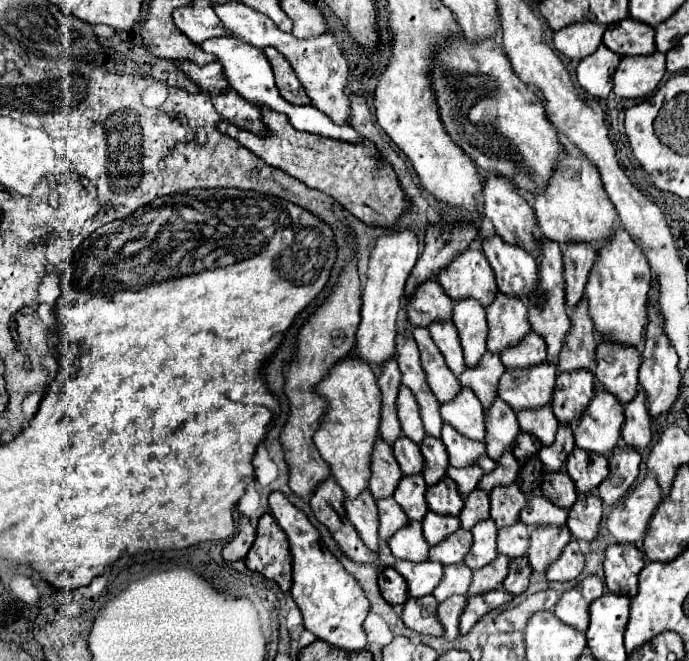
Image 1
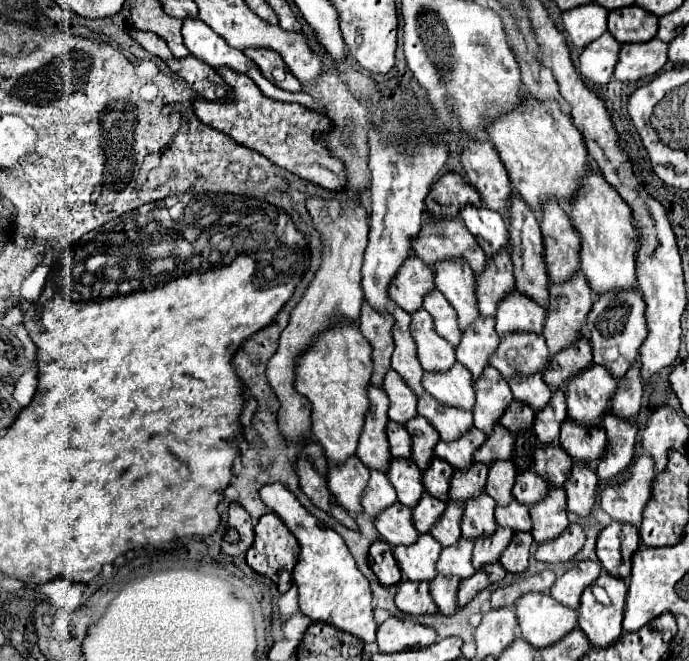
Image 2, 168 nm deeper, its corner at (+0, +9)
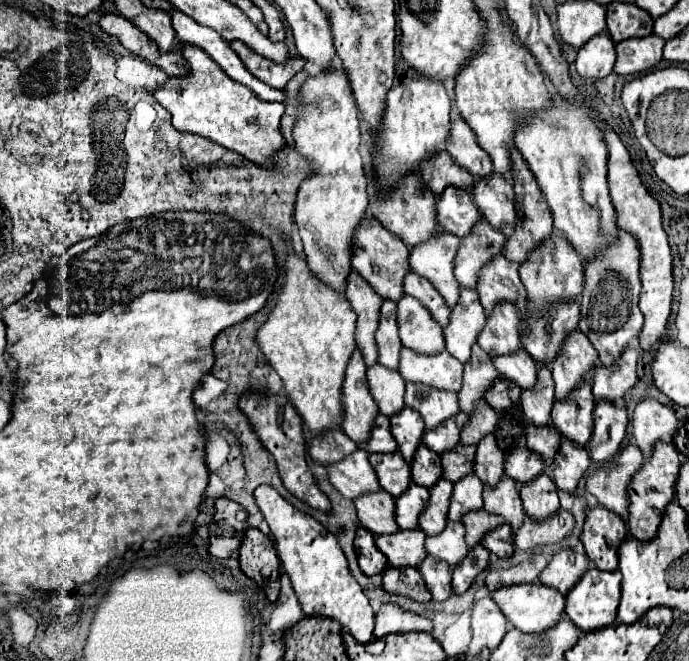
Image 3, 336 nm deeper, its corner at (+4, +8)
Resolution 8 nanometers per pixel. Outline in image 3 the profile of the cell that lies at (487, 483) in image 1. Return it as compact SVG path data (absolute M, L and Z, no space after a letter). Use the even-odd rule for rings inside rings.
M482 400L476 408L476 412L470 416L468 426L464 426L464 430L460 432L460 442L464 446L476 446L480 442L480 438L494 434L498 430L498 414Z

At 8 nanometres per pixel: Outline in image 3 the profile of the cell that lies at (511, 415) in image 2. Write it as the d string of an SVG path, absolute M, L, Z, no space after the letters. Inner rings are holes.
M498 378L498 382L486 392L484 400L496 410L496 412L508 412L510 408L518 406L520 402L520 388L504 378Z

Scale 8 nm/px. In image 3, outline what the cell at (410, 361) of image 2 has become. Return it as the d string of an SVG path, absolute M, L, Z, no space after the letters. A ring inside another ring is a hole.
M384 300L382 304L382 316L380 316L380 326L376 332L376 342L378 342L378 362L386 368L398 370L400 366L400 350L402 342L398 336L398 326L396 326L396 302Z

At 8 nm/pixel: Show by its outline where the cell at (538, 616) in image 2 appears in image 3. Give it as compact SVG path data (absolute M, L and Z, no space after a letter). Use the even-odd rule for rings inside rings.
M518 584L506 586L492 594L494 602L500 606L504 616L512 622L514 628L526 634L540 634L552 626L556 626L564 612L564 596L558 590L552 590L544 584Z

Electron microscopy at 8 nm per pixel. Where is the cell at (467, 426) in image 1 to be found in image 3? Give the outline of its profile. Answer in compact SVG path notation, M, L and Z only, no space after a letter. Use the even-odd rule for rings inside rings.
M402 348L398 372L408 382L420 382L436 390L460 392L464 366L448 352L440 352L436 356L422 356L408 348Z

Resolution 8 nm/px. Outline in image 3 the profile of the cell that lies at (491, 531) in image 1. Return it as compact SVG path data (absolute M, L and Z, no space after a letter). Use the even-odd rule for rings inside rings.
M470 474L470 476L458 480L454 484L454 494L452 494L448 518L452 522L462 522L464 514L484 508L482 490L484 490L484 486L482 486L480 478L476 478L476 474Z

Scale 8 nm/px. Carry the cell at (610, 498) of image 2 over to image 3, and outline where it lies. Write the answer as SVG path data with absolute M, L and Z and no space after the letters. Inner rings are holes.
M626 446L612 462L600 466L586 480L586 490L596 496L598 504L612 510L628 524L628 482L644 464L638 446Z

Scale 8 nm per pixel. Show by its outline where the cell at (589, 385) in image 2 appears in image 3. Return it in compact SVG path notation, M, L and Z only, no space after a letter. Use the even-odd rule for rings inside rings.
M576 330L564 344L564 350L550 364L556 382L556 400L564 400L580 382L588 380L588 374L596 368L596 350L584 334Z

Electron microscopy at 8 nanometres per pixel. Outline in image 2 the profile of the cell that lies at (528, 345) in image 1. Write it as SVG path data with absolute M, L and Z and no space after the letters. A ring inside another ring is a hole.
M512 289L496 309L496 331L498 335L510 333L510 331L532 331L542 333L546 311L536 305L534 299L520 293L518 289Z

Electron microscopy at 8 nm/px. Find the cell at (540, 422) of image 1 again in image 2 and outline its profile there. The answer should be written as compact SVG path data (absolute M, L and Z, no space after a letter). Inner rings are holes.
M532 373L528 377L512 377L508 385L510 385L514 399L524 401L526 405L530 405L536 411L542 409L548 403L548 399L552 397L550 387L542 379L542 373Z

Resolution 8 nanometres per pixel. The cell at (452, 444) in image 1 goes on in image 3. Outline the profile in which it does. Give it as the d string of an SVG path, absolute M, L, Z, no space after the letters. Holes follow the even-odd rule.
M414 382L406 384L404 402L408 408L416 410L422 416L426 430L434 430L442 426L448 418L454 418L460 412L458 394L442 392L442 390L414 384Z

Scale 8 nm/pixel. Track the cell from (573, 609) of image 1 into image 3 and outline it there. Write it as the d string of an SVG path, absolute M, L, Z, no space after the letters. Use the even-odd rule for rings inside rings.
M564 548L544 568L544 572L540 574L540 582L544 586L552 586L560 590L560 594L566 596L568 590L572 590L572 586L588 572L588 566L590 560L586 554L580 554L572 548Z

